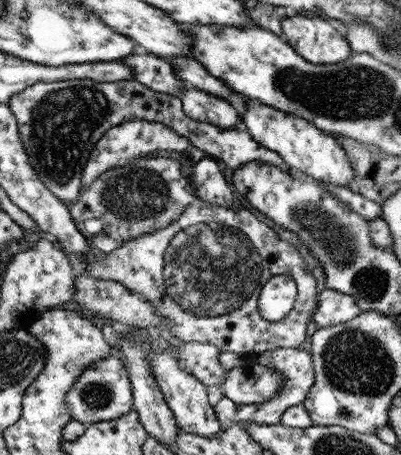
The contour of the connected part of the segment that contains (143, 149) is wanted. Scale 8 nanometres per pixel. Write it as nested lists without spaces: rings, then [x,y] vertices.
[[[133,117],[128,121],[115,125],[104,133],[89,153],[89,159],[86,160],[85,167],[81,171],[81,186],[87,186],[93,183],[102,172],[108,168],[130,163],[132,160],[143,158],[146,153],[152,151],[184,151],[189,145],[189,139],[181,137],[173,129],[163,126],[162,122],[146,121],[145,119],[136,119]]]

